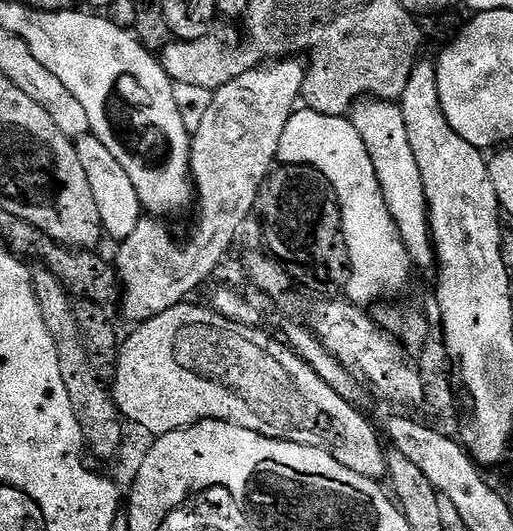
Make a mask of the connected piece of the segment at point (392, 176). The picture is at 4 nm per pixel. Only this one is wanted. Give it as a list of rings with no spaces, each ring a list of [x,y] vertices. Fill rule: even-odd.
[[[376,103],[373,106],[373,109],[362,110],[360,118],[355,118],[356,130],[366,143],[366,151],[370,151],[382,187],[382,199],[386,199],[386,211],[390,211],[390,219],[394,219],[398,227],[408,258],[417,270],[433,268],[436,252],[428,227],[428,204],[422,187],[422,171],[418,171],[418,159],[414,159],[414,151],[410,151],[406,119],[402,119],[399,104]]]

